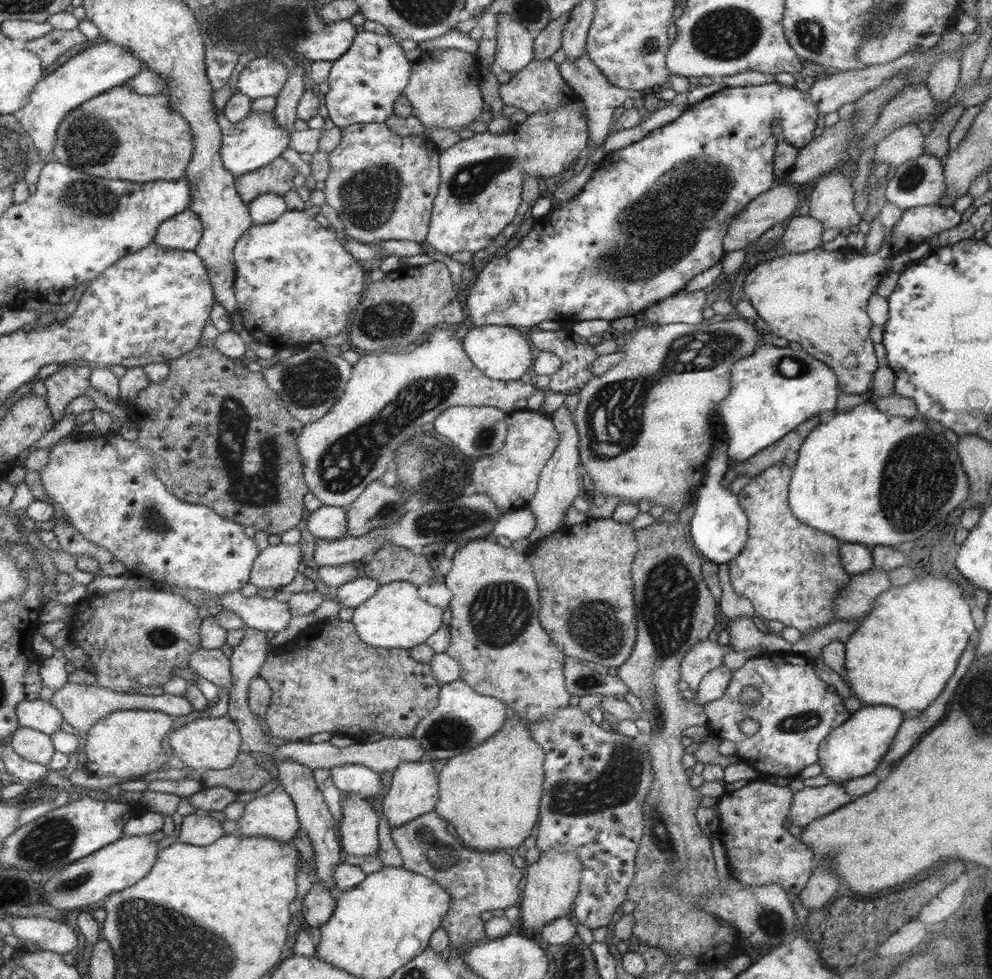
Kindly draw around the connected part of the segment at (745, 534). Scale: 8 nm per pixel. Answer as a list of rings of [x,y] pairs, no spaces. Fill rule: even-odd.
[[[720,435],[714,444],[713,456],[709,460],[709,473],[706,474],[705,484],[695,490],[697,494],[696,510],[690,522],[690,534],[704,557],[714,564],[729,563],[740,556],[749,542],[749,517],[740,503],[737,495],[724,488],[722,480],[729,470],[727,443]]]

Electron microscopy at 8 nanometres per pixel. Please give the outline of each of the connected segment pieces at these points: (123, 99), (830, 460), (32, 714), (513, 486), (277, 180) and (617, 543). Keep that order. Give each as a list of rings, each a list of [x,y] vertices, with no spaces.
[[[122,85],[84,102],[82,106],[78,106],[65,116],[59,129],[54,159],[86,174],[112,180],[144,183],[158,180],[176,181],[185,177],[189,163],[193,159],[192,128],[186,122],[185,116],[173,107],[173,99],[164,93],[138,94],[136,90],[130,90],[130,86]]]
[[[873,402],[857,404],[850,412],[837,412],[828,424],[818,426],[818,430],[806,438],[802,458],[798,458],[798,464],[793,467],[793,478],[789,484],[789,505],[800,522],[829,535],[834,534],[834,538],[842,544],[864,543],[866,546],[897,547],[902,542],[920,539],[956,506],[960,506],[960,502],[966,503],[968,496],[969,475],[962,466],[957,445],[952,445],[944,434],[932,432],[917,418],[883,414]]]
[[[52,700],[22,702],[18,710],[21,726],[41,730],[46,734],[58,734],[67,727],[64,713]]]
[[[514,410],[506,418],[507,437],[502,448],[486,457],[476,459],[471,468],[471,484],[474,484],[476,493],[492,496],[492,502],[498,504],[502,512],[517,511],[528,506],[533,496],[537,493],[540,485],[542,469],[549,464],[550,457],[557,452],[558,445],[561,444],[561,434],[557,430],[556,424],[550,417],[539,415],[532,410]]]
[[[282,157],[254,173],[236,179],[236,187],[246,204],[252,203],[262,194],[285,196],[292,188],[292,178],[296,176],[294,166]]]
[[[590,517],[580,524],[558,529],[558,532],[536,541],[526,550],[539,590],[538,615],[542,629],[566,657],[607,666],[612,671],[632,657],[637,645],[637,602],[632,566],[639,548],[637,535],[630,523]]]

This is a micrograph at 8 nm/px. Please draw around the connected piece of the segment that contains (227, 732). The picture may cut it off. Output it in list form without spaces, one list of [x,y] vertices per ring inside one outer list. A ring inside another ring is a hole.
[[[227,715],[195,719],[175,730],[174,734],[170,734],[168,744],[175,756],[187,764],[190,770],[224,770],[230,768],[237,761],[236,756],[240,754],[240,734],[238,734],[236,725]]]

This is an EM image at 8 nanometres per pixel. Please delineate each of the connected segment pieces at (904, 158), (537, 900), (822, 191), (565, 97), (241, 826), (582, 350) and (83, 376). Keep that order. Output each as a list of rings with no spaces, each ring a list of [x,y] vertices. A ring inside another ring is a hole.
[[[917,123],[904,125],[876,144],[874,162],[889,164],[894,172],[900,166],[922,157],[925,153],[925,138]]]
[[[548,849],[535,863],[526,865],[525,898],[520,907],[523,927],[526,930],[542,930],[546,925],[569,914],[570,906],[580,893],[582,859],[576,853],[564,853]]]
[[[834,174],[821,176],[810,194],[808,215],[820,220],[826,230],[844,230],[858,225],[861,216],[853,206],[855,190],[852,180],[855,174],[844,176]]]
[[[552,59],[532,60],[528,66],[518,70],[512,75],[509,82],[501,84],[499,88],[501,99],[506,106],[516,106],[527,115],[532,115],[538,111],[548,111],[566,105],[568,103],[580,100],[575,92],[566,84],[566,81],[560,75],[558,65]]]
[[[281,784],[269,794],[247,802],[244,815],[237,822],[238,830],[235,834],[243,837],[270,837],[286,845],[302,829],[293,798]]]
[[[572,330],[544,331],[529,333],[534,346],[541,351],[555,354],[562,361],[561,369],[550,377],[546,391],[569,394],[572,388],[580,388],[594,378],[590,365],[599,354],[588,339],[574,334]]]
[[[65,366],[60,372],[45,380],[48,388],[48,402],[54,420],[60,422],[67,416],[68,406],[79,396],[84,396],[92,386],[94,369],[88,366]]]

